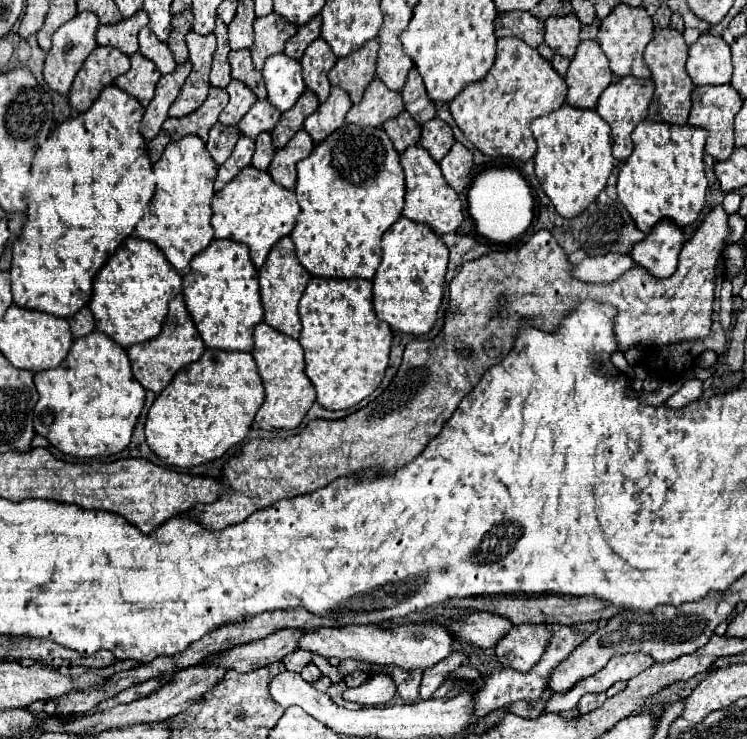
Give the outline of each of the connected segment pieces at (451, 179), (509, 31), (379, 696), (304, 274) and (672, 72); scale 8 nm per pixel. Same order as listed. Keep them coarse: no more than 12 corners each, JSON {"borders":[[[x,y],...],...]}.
{"borders":[[[455,144],[439,162],[457,194],[473,182],[473,154]],[[501,12],[495,36],[543,42],[543,22],[529,12]],[[373,674],[345,700],[383,706],[395,694],[387,674]],[[281,238],[259,270],[263,320],[295,340],[311,274]],[[675,28],[647,44],[655,94],[649,118],[687,124],[693,82]]]}

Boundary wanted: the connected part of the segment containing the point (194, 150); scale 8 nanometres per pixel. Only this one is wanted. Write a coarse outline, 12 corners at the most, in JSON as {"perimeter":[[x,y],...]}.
{"perimeter":[[199,136],[167,144],[131,236],[179,274],[213,240],[217,164]]}

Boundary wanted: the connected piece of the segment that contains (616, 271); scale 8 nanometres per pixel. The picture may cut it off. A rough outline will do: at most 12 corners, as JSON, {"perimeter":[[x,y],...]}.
{"perimeter":[[629,254],[585,258],[571,268],[583,282],[613,282],[633,266]]}

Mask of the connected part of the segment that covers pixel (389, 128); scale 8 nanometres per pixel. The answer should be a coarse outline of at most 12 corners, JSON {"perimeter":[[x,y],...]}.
{"perimeter":[[409,112],[387,120],[383,130],[399,154],[417,144],[421,124]]}

